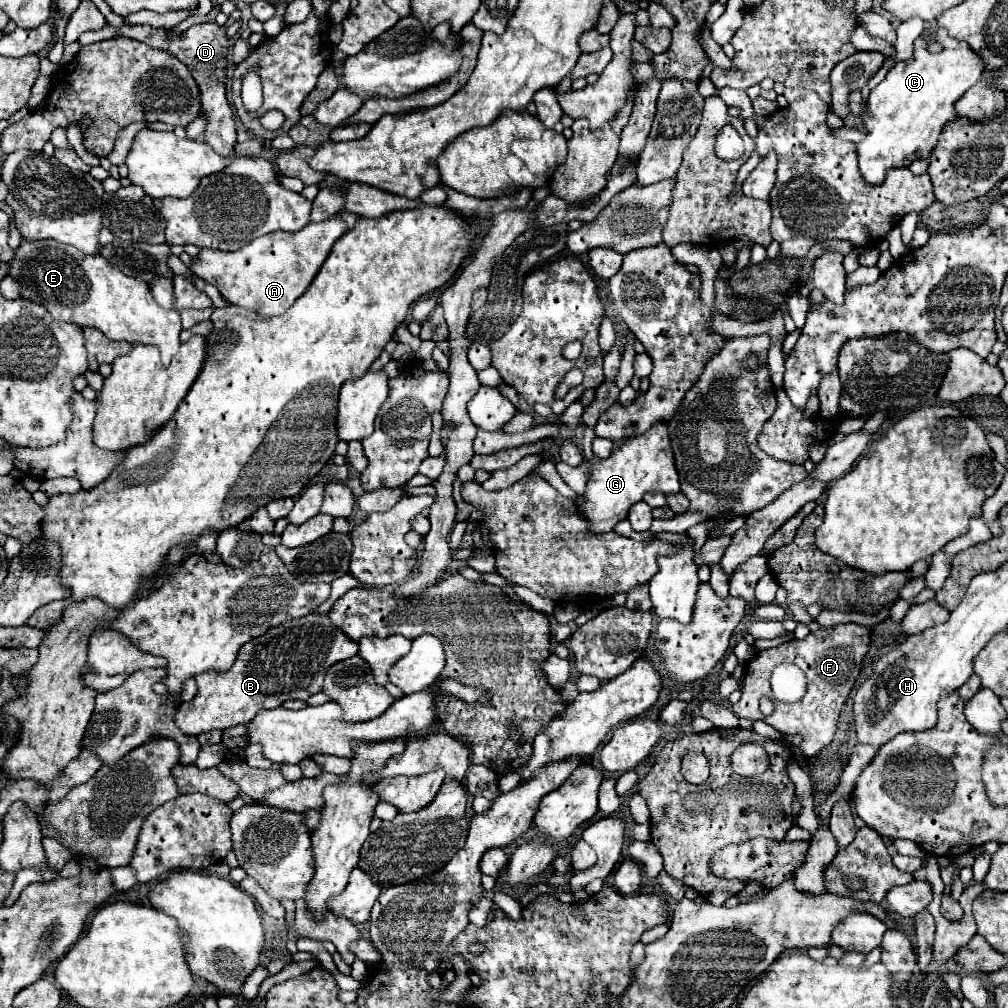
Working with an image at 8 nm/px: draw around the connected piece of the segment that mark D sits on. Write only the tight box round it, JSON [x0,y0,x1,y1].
[79,23,237,157]

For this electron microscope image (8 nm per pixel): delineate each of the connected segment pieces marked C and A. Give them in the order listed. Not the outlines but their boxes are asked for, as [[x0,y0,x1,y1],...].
[[857,27,983,185],[191,213,347,317]]

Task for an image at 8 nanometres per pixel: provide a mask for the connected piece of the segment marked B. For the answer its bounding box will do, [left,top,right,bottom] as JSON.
[175,615,359,735]

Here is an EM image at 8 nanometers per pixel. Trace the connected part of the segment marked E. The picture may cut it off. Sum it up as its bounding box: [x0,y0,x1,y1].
[7,239,179,365]

